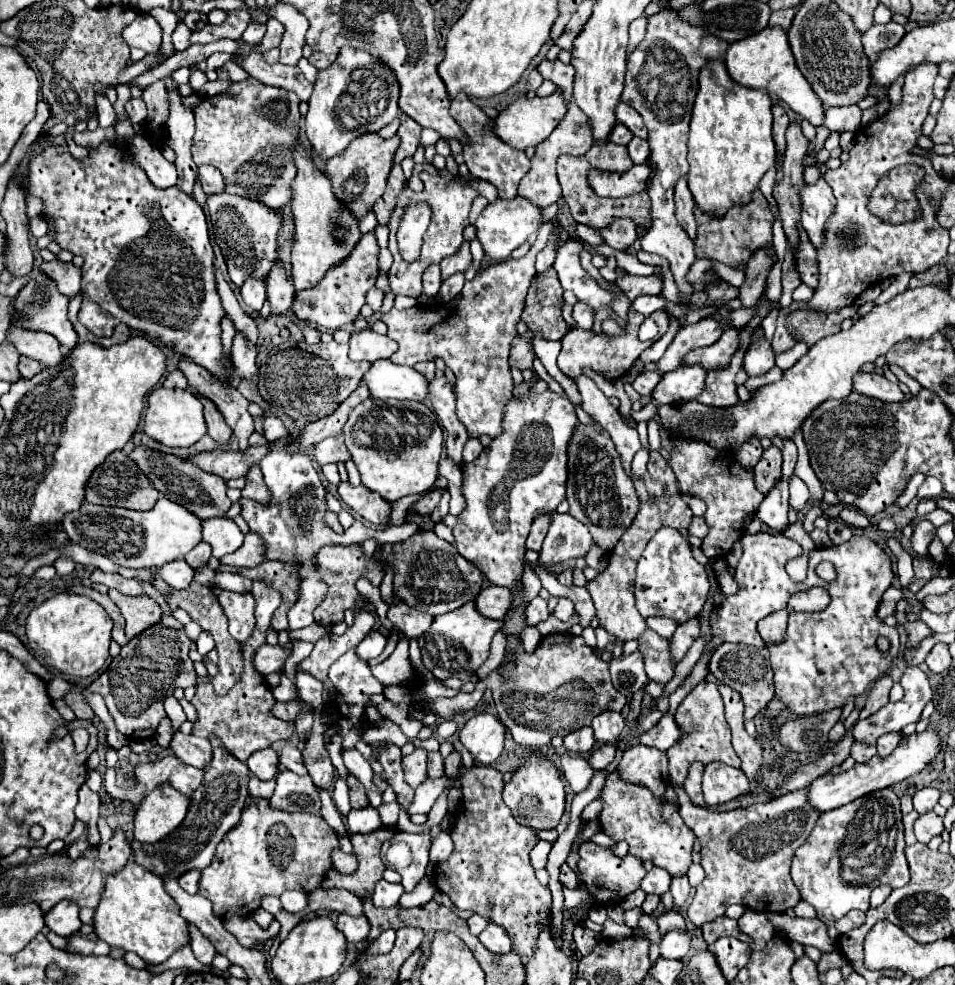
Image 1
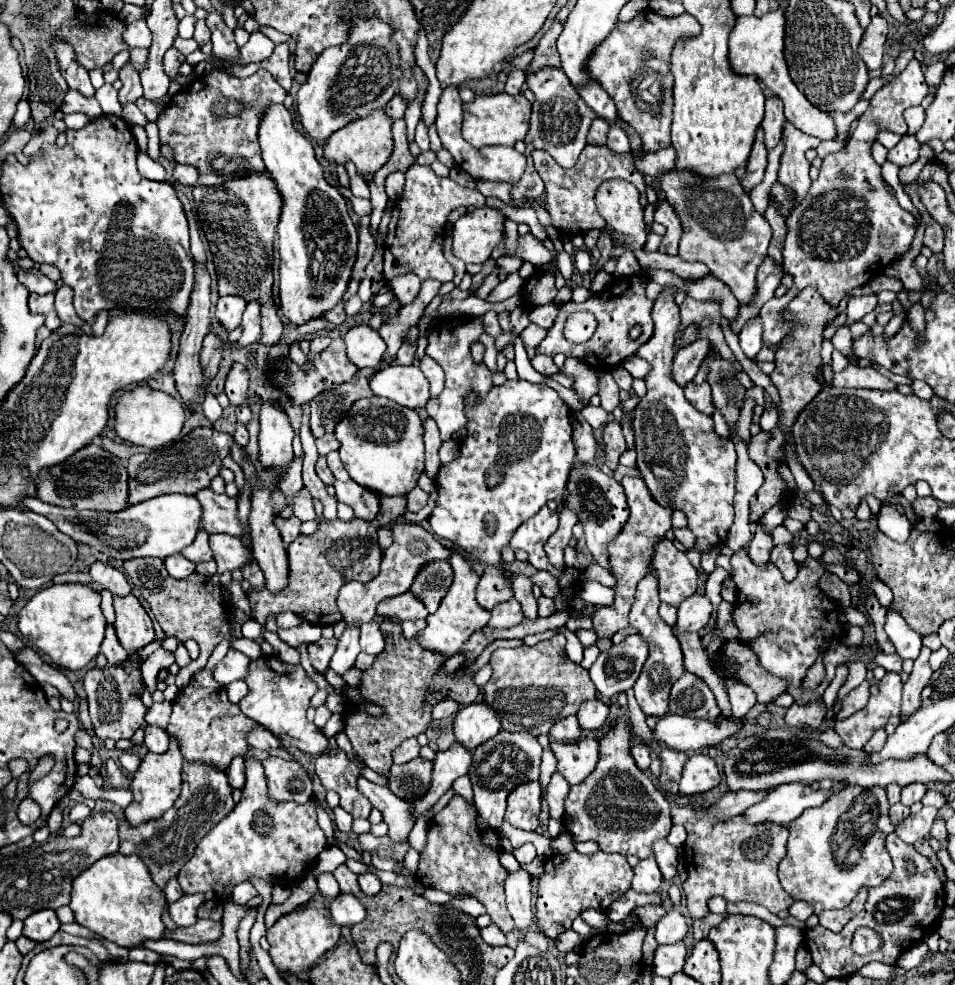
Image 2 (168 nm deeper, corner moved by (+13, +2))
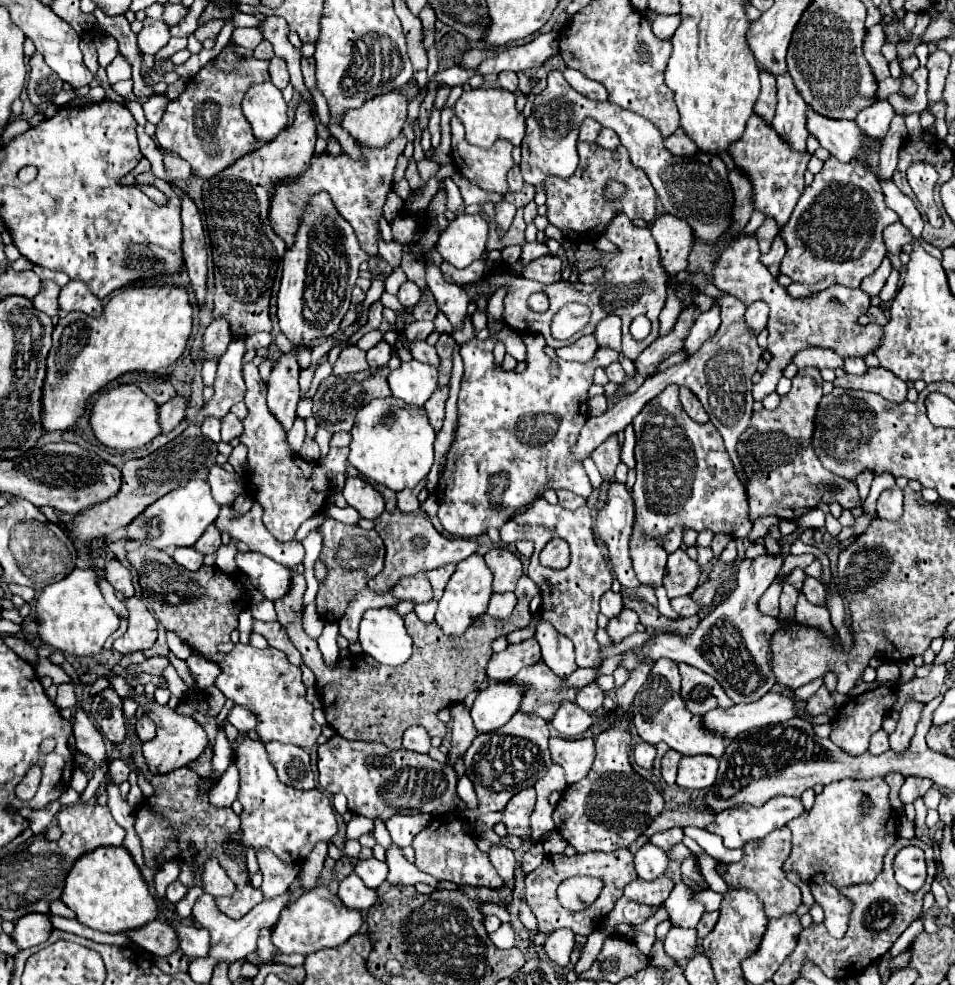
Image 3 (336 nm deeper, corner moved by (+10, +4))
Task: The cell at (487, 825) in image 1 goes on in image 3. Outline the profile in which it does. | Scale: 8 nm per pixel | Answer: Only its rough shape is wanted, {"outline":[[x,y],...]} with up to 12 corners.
{"outline":[[459,814],[415,838],[415,866],[457,886],[504,886]]}

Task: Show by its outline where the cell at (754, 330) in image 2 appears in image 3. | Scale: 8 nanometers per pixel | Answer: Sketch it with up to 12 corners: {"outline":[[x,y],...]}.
{"outline":[[755,302],[745,312],[745,324],[753,336],[767,326],[765,302]]}

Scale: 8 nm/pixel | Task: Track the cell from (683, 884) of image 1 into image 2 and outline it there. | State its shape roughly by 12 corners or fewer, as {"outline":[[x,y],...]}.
{"outline":[[656,840],[654,850],[664,880],[678,874],[678,850],[666,840]]}

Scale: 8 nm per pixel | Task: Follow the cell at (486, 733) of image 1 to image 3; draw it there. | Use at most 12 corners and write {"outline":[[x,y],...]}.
{"outline":[[489,684],[473,702],[479,734],[501,728],[523,686]]}

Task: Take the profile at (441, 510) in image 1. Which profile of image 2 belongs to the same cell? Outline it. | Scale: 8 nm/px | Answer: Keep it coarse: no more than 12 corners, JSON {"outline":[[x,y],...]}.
{"outline":[[414,488],[406,496],[406,510],[418,512],[426,506],[428,494]]}

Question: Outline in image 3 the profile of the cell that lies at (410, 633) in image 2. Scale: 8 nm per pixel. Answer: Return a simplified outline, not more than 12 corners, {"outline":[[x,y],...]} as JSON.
{"outline":[[437,602],[417,604],[413,612],[423,622],[433,622]]}

